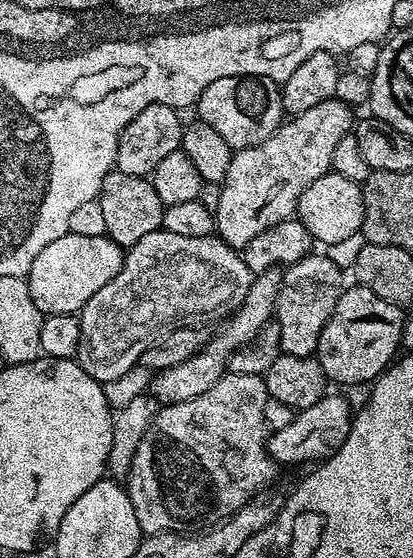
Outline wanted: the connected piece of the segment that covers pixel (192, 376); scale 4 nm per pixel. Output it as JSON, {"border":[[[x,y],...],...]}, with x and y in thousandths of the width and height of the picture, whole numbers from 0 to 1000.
{"border":[[[654,478],[632,493],[613,495],[613,509],[598,518],[598,532],[584,543],[581,550],[552,566],[533,581],[535,586],[523,595],[513,595],[511,604],[472,633],[467,640],[453,640],[438,654],[424,654],[402,665],[383,665],[366,679],[366,708],[378,715],[383,724],[407,726],[431,722],[433,719],[462,719],[462,711],[482,711],[482,704],[501,704],[521,683],[530,683],[550,668],[554,642],[569,625],[598,618],[646,582],[666,565],[671,556],[671,534],[680,516],[680,496],[685,486],[678,478]]]}

